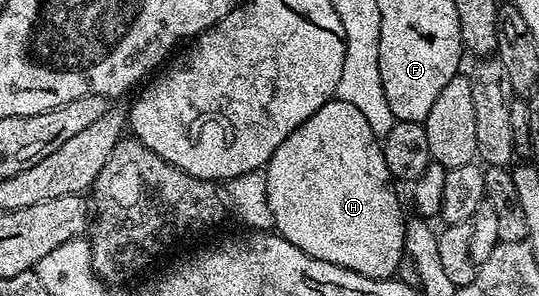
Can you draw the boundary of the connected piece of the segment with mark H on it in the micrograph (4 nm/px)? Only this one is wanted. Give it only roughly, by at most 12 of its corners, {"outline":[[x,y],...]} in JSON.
{"outline":[[332,98],[264,168],[276,234],[392,279],[406,212],[363,113]]}

